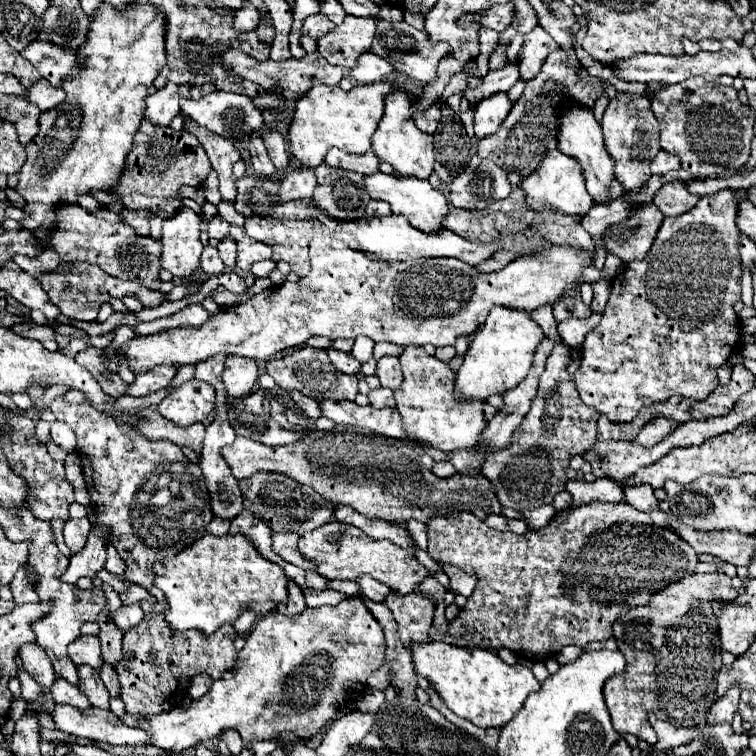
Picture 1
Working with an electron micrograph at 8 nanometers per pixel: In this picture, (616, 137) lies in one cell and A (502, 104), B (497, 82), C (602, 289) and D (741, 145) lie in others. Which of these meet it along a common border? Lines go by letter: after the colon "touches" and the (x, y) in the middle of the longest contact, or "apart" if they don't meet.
A: apart
B: apart
C: apart
D: touches (656, 121)

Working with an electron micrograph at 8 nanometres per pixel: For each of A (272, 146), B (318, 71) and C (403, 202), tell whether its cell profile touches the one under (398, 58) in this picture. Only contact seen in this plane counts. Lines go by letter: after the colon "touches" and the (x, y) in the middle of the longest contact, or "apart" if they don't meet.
A: apart
B: apart
C: apart

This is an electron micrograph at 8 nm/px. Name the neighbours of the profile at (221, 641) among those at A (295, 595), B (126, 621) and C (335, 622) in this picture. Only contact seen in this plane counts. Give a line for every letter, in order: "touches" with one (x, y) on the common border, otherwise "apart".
A: apart
B: touches (135, 625)
C: touches (161, 711)

